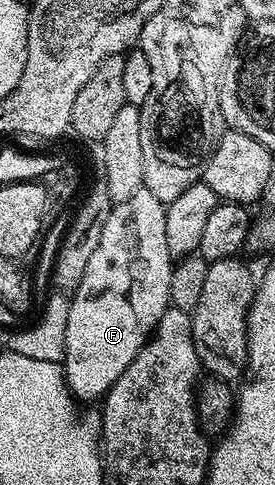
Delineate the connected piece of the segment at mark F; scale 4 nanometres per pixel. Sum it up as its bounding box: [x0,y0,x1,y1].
[61,187,173,401]

